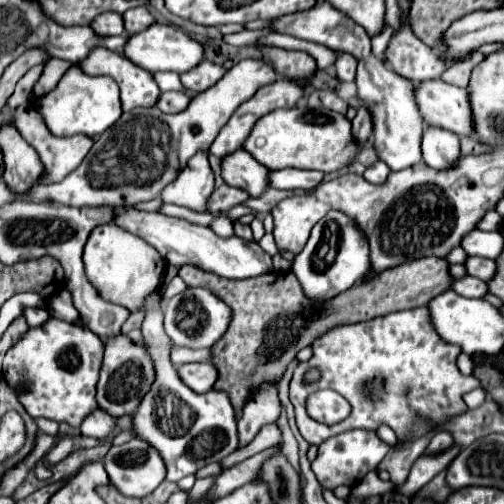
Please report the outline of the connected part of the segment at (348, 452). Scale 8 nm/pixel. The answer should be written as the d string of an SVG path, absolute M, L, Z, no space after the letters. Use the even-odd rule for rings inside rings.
M353 429L353 431L345 431L339 433L335 437L329 437L327 441L323 441L319 445L319 453L315 457L315 461L311 463L311 469L317 477L317 481L325 487L325 489L335 489L339 485L347 485L353 487L357 485L369 471L377 469L379 461L385 457L385 453L389 451L389 445L385 445L377 433L373 431L361 431L361 429Z

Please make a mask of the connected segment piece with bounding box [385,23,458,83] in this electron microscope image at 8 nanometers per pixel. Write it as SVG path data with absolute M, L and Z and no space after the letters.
M405 23L393 33L385 49L387 67L415 83L437 79L443 69L457 62L435 57L435 53L427 45L423 45Z

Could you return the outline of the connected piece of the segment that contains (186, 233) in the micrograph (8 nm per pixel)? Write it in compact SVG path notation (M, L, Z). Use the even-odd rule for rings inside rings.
M119 209L115 223L121 225L123 229L143 237L149 241L171 265L181 267L181 265L195 265L203 271L215 273L219 277L227 279L249 279L249 277L259 277L269 271L273 271L271 257L255 243L251 245L249 241L243 241L239 237L219 237L211 227L195 225L185 219L177 217L167 217L161 213L145 213L145 211L135 211L135 209Z

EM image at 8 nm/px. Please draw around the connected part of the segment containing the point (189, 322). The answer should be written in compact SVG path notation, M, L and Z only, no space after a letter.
M189 287L181 295L175 295L165 303L165 333L173 345L191 347L191 349L209 349L223 333L231 321L231 307L227 307L215 293L203 287Z

